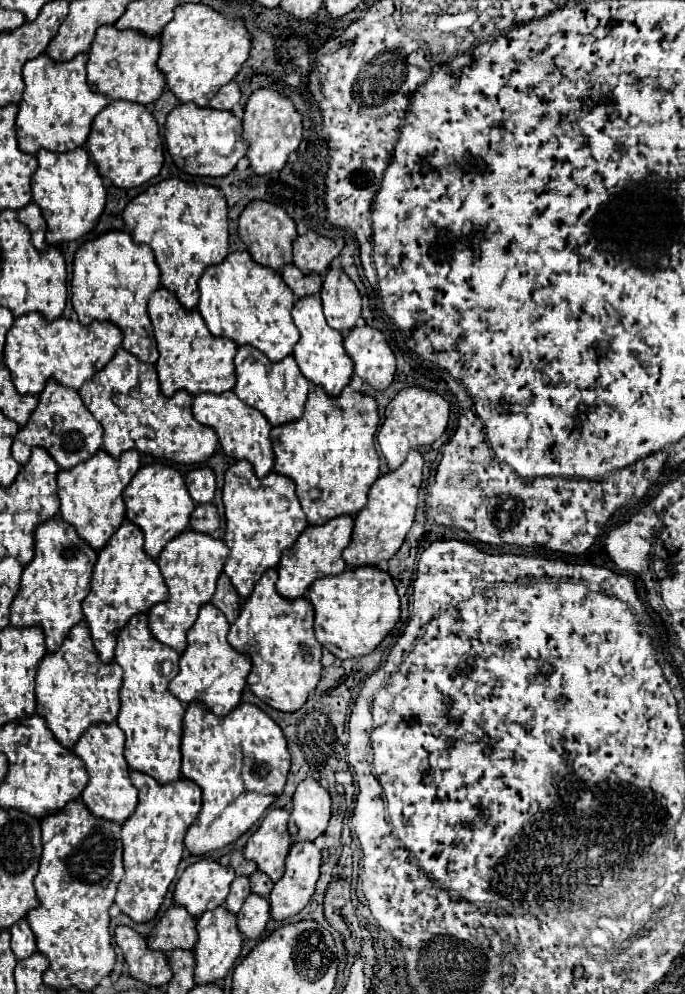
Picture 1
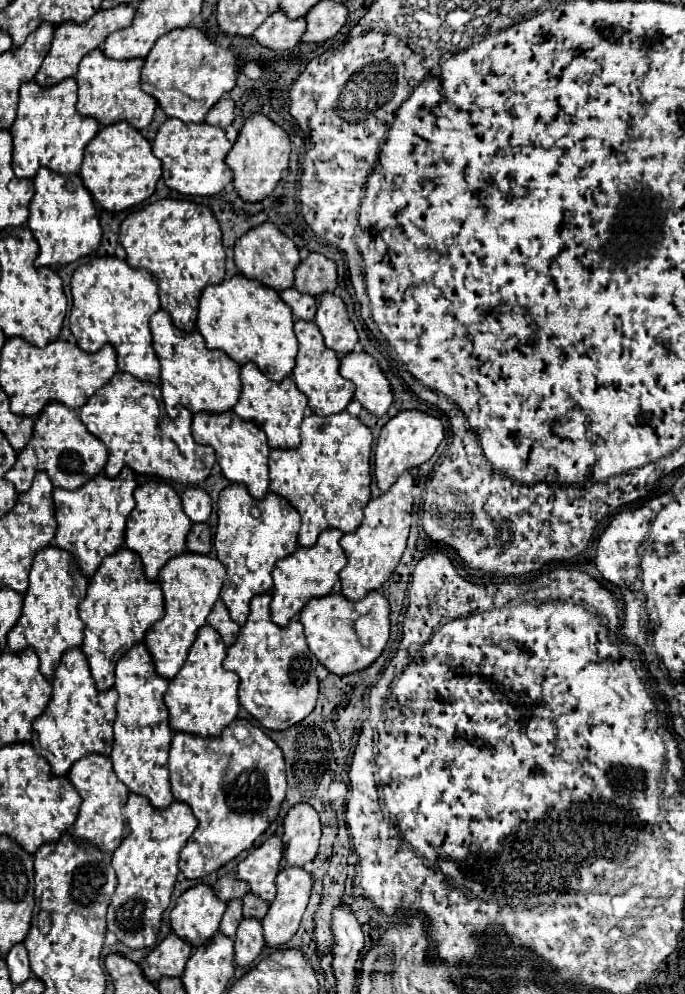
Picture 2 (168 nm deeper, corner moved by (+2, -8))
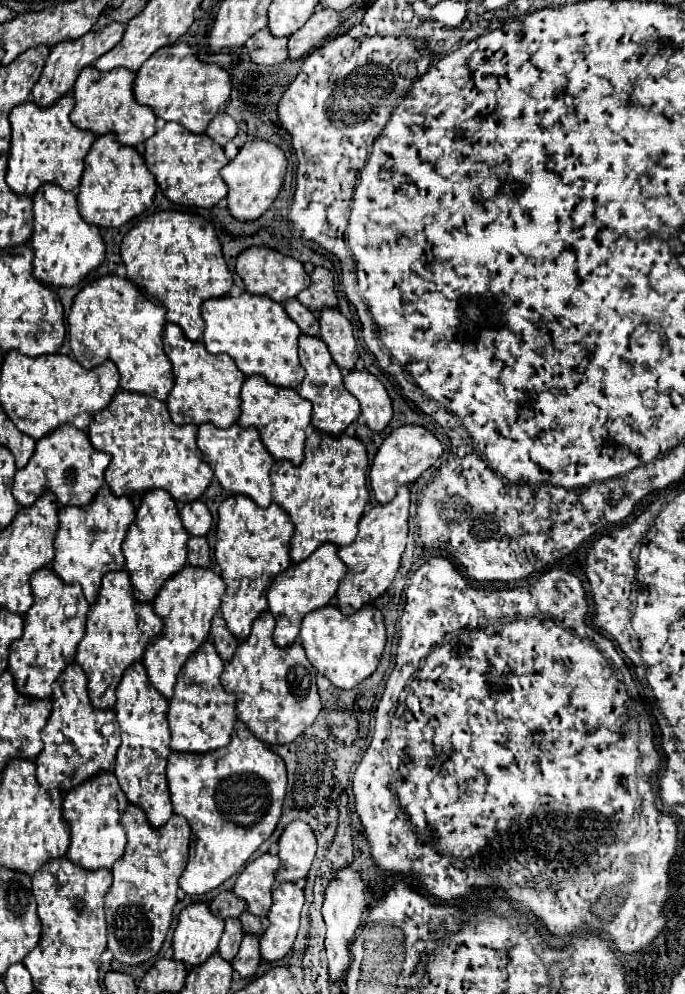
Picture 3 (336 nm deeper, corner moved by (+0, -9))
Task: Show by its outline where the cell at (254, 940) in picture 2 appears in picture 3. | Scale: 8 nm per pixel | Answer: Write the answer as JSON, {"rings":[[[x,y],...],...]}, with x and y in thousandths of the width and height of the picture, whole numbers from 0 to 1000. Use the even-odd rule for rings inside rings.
{"rings":[[[356,941],[350,957],[339,965],[339,973],[350,979],[350,983],[368,983],[380,971],[380,965],[380,943]]]}

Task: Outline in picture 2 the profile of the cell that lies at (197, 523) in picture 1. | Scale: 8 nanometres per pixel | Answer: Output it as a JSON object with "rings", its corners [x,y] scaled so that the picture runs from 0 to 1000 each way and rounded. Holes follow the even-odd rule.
{"rings":[[[280,527],[277,537],[272,541],[272,551],[283,557],[307,557],[309,553],[309,539],[304,527]]]}

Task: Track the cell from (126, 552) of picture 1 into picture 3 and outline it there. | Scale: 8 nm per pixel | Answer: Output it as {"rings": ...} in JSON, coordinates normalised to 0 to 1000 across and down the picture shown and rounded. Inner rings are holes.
{"rings":[[[161,574],[149,580],[149,591],[143,603],[131,609],[126,639],[114,649],[111,667],[128,677],[128,699],[140,713],[166,713],[169,699],[166,693],[178,683],[187,669],[207,663],[210,653],[228,637],[236,635],[239,623],[231,623],[222,607],[201,607],[193,601],[193,589],[187,574]]]}

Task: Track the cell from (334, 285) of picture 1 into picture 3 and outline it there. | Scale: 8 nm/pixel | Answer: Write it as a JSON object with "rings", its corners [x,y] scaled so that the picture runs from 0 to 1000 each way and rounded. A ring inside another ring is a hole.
{"rings":[[[473,309],[464,321],[467,321],[467,341],[479,347],[479,353],[488,365],[496,367],[496,373],[508,375],[508,371],[517,371],[517,365],[523,361],[514,325],[493,311],[485,309]]]}

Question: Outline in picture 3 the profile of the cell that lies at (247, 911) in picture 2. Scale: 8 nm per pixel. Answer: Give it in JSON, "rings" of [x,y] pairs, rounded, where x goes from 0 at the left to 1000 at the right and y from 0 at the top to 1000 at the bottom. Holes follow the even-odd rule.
{"rings":[[[356,916],[350,921],[350,927],[356,931],[356,939],[371,939],[371,941],[382,941],[391,935],[391,925],[388,923],[374,923],[365,916]]]}

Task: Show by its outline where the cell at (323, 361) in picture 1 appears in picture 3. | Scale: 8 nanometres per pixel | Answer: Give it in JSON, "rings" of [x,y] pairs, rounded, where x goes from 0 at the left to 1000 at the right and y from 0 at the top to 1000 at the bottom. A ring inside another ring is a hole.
{"rings":[[[441,335],[435,341],[435,357],[447,373],[447,379],[438,385],[435,395],[455,405],[455,428],[473,436],[493,438],[526,418],[523,401],[514,395],[508,395],[505,389],[499,387],[499,375],[488,361],[482,359],[476,345],[467,339],[453,339]]]}

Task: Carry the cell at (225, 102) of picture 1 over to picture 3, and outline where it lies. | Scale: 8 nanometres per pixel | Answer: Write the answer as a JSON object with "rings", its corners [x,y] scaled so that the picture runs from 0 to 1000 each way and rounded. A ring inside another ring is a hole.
{"rings":[[[318,114],[312,122],[307,122],[301,136],[309,138],[318,146],[330,146],[345,136],[345,132],[347,132],[345,122],[333,114]]]}

